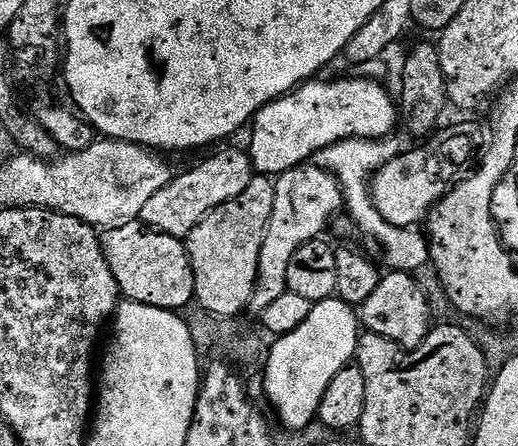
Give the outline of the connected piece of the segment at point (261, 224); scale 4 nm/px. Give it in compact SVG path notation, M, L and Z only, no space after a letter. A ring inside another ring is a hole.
M255 175L252 182L236 198L216 206L184 238L186 253L194 275L194 300L197 307L221 318L238 318L249 309L250 299L256 286L256 274L260 262L260 246L268 230L268 218L272 218L272 202L276 202L274 180L269 176Z

